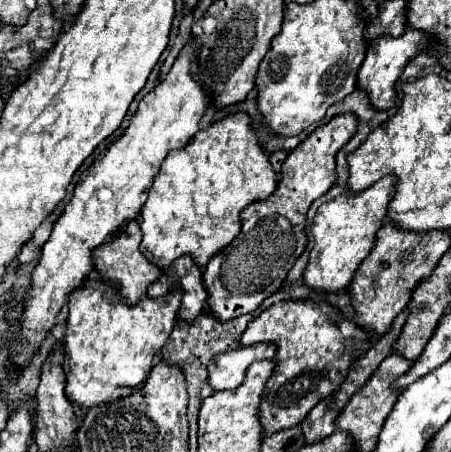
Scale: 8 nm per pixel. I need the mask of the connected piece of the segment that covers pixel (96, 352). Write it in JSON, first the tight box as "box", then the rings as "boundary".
{"box":[63,280,181,408],"boundary":[[[105,280],[73,290],[69,294],[69,318],[63,348],[67,398],[81,408],[91,408],[127,396],[131,394],[129,390],[143,384],[155,354],[167,342],[175,326],[181,296],[181,288],[175,288],[169,298],[143,296],[137,304],[127,304],[115,286],[105,284]]]}

